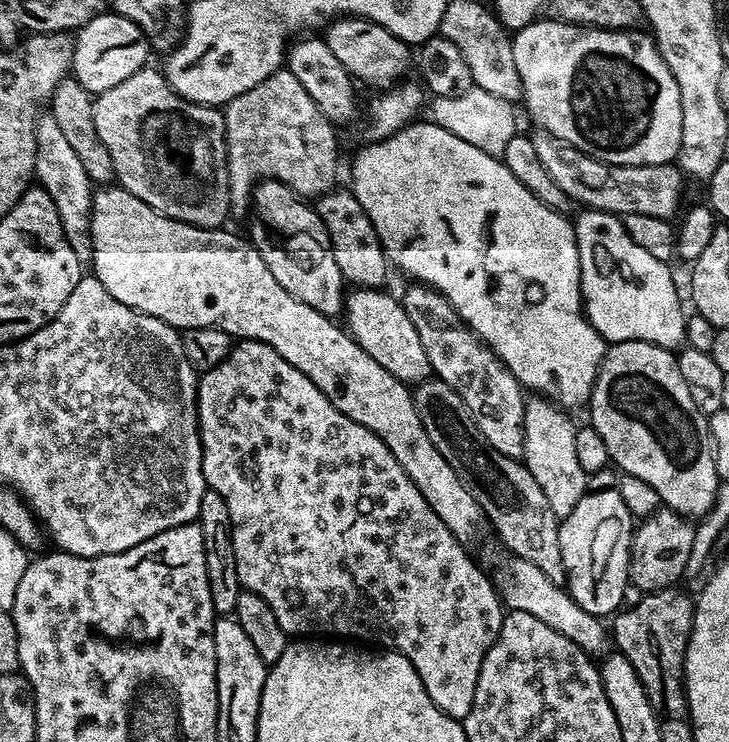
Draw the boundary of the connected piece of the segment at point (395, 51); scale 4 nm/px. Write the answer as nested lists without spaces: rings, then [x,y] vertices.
[[[363,16],[333,20],[327,25],[322,37],[353,81],[369,84],[372,90],[391,88],[393,84],[403,81],[407,77],[404,75],[407,74],[408,68],[410,72],[414,64],[414,52],[409,45],[390,34],[390,30],[378,26],[373,20],[365,20]]]

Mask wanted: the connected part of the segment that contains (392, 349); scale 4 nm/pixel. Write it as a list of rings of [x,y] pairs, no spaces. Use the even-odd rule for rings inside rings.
[[[356,288],[346,296],[346,331],[353,340],[382,366],[394,378],[403,384],[415,386],[433,375],[430,358],[426,358],[426,350],[422,350],[422,342],[418,338],[418,330],[414,330],[414,322],[406,314],[403,303],[396,300],[388,290],[378,288]]]

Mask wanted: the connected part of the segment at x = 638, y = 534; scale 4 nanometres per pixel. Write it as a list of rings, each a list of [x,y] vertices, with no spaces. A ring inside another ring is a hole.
[[[661,507],[659,511],[646,517],[641,524],[639,521],[632,534],[628,578],[631,587],[641,588],[639,591],[644,594],[679,585],[680,575],[683,577],[688,570],[690,550],[694,550],[696,524],[671,508]]]

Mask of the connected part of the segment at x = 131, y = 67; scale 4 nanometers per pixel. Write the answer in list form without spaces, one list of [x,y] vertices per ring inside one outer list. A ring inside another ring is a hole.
[[[104,10],[87,20],[75,33],[70,72],[88,92],[99,94],[110,90],[110,86],[118,86],[118,82],[145,67],[149,63],[148,52],[149,42],[137,24],[117,12]]]

